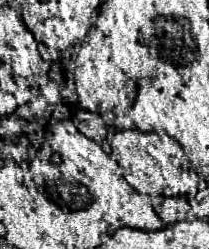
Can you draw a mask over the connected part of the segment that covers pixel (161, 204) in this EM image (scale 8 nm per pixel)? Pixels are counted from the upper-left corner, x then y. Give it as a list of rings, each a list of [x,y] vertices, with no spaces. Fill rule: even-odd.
[[[159,195],[159,197],[153,197],[151,207],[155,209],[163,225],[177,223],[179,219],[185,219],[189,213],[185,197],[161,197]]]

